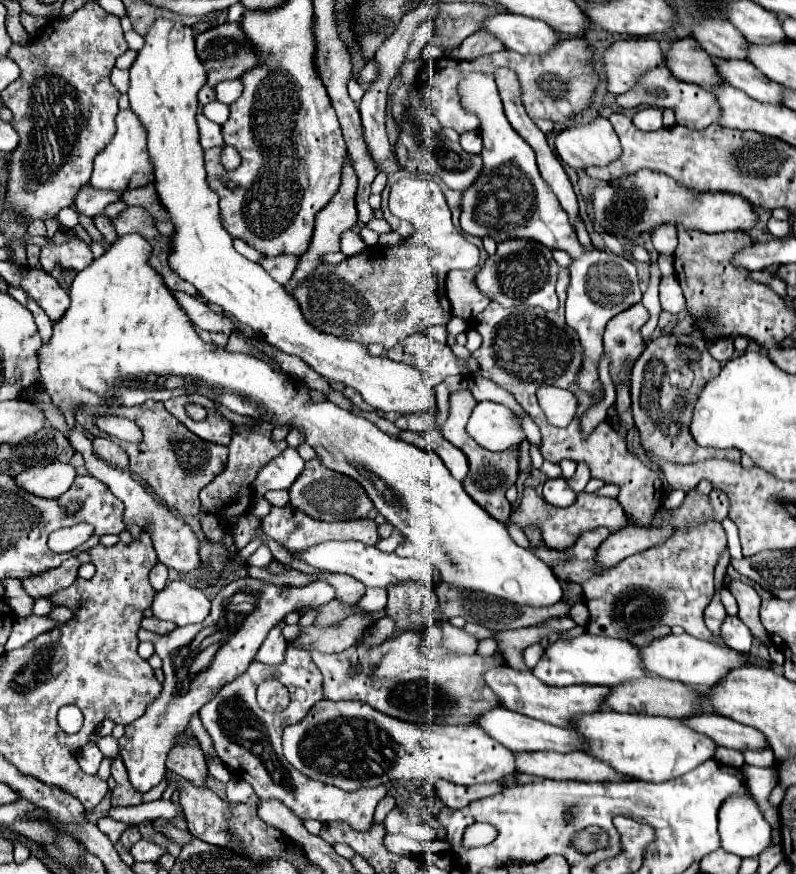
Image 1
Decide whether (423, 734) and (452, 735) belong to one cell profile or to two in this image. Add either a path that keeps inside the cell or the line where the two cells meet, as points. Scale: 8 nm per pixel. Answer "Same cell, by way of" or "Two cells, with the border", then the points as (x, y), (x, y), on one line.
Same cell, by way of (438, 736)

